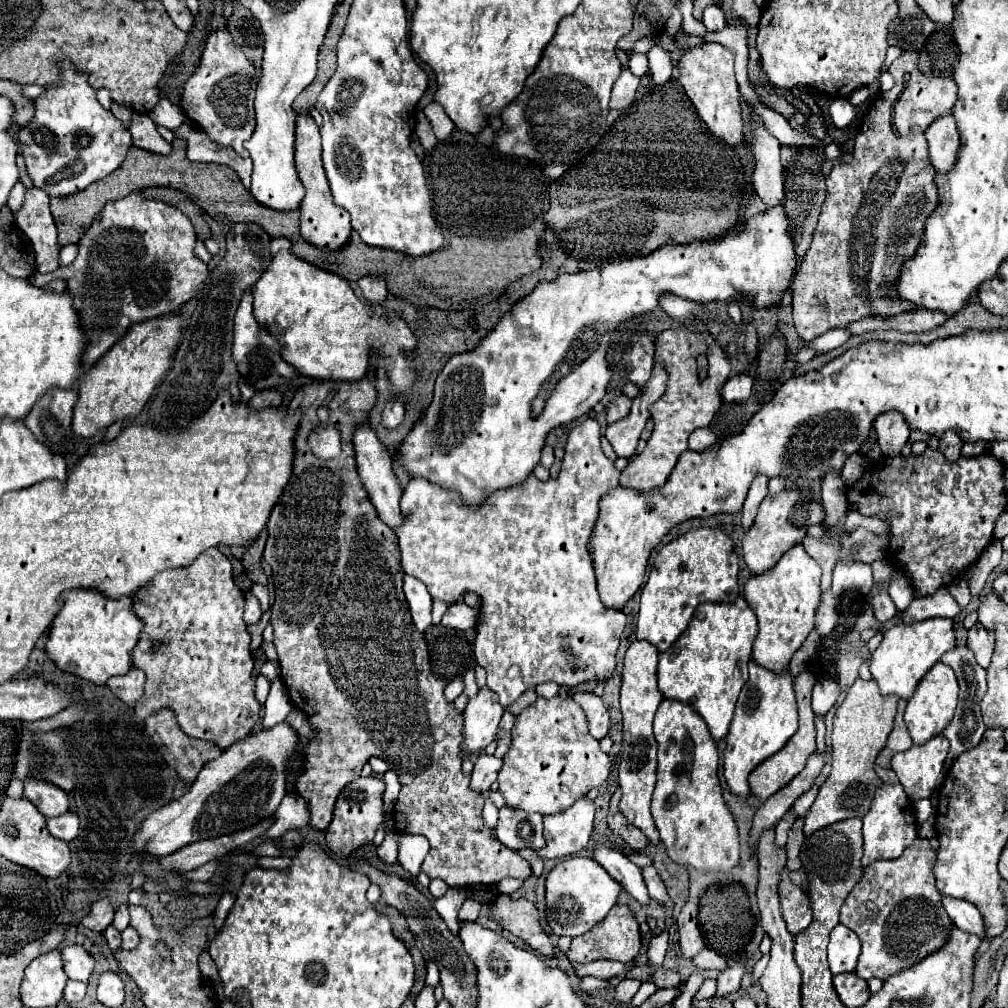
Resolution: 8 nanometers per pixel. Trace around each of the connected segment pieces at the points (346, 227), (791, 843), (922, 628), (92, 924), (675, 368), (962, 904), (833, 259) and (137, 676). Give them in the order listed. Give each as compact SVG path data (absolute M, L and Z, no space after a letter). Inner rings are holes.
M297 112L297 128L295 128L295 168L299 174L301 184L305 186L305 198L301 202L301 232L305 240L311 240L311 244L319 248L339 248L341 244L347 244L351 234L351 222L347 216L347 210L333 204L331 190L327 184L327 176L321 164L321 136L319 126L315 124L313 116L307 112Z
M799 816L793 824L793 828L789 830L789 840L787 840L787 868L789 870L799 870L801 862L799 862L799 848L803 844L803 816Z
M927 618L921 622L899 622L883 632L881 646L875 650L869 668L873 680L879 684L883 696L897 694L899 698L911 698L917 682L939 662L939 658L955 648L953 620L951 618Z
M103 898L103 900L97 900L93 904L91 912L85 918L81 918L81 924L87 926L87 928L91 928L91 930L103 932L107 926L111 926L113 914L115 914L113 904L109 902L109 898Z
M677 328L665 332L665 370L667 370L667 386L665 394L651 404L649 412L655 422L653 434L647 440L647 446L641 454L637 454L627 468L621 472L621 486L633 488L639 492L649 492L653 488L661 488L673 466L677 464L677 458L687 450L687 438L693 430L709 426L713 420L715 412L721 406L719 398L719 388L727 382L729 378L729 358L725 352L715 344L709 332L695 332L687 328ZM705 354L709 360L707 376L699 380L697 372L697 356Z
M943 896L943 906L947 906L947 914L951 914L951 920L959 930L971 932L971 934L987 940L985 922L977 908L969 908L969 904L965 900L949 898L949 896Z
M913 52L901 54L895 60L895 68L901 68L901 74L893 76L895 88L881 92L875 98L867 118L861 124L861 132L857 134L853 160L849 164L835 164L827 176L827 196L819 214L817 228L813 232L813 242L793 276L793 324L803 340L813 340L831 328L845 328L849 322L861 320L863 316L895 316L899 312L913 310L911 304L887 300L879 286L891 284L895 276L899 276L901 264L909 260L919 246L923 224L937 204L937 188L933 184L935 168L947 172L955 164L961 142L955 120L949 112L957 100L957 84L951 76L925 76L919 72ZM881 168L885 168L885 176L877 176Z
M133 668L125 676L113 676L107 686L119 686L115 690L115 694L119 694L119 700L125 702L129 708L135 708L135 704L145 692L145 674Z

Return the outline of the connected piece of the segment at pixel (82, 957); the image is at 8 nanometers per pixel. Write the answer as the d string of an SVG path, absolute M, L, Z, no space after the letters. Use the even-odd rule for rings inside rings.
M73 944L73 946L61 948L61 958L63 958L65 974L69 976L69 980L81 980L81 982L89 980L93 972L93 960L83 946Z

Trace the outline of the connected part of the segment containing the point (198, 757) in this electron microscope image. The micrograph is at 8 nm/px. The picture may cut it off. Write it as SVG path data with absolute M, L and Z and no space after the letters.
M163 710L163 712L157 712L155 716L147 718L147 720L145 720L145 728L147 728L147 734L151 734L153 742L157 744L159 752L163 754L165 762L177 772L177 776L179 776L187 786L191 786L191 784L195 782L195 778L197 778L199 770L203 768L205 760L213 760L213 758L221 752L215 744L211 744L211 742L207 742L207 740L199 740L199 738L187 736L187 734L179 728L179 724L177 724L177 720L175 720L175 714L173 714L171 710Z

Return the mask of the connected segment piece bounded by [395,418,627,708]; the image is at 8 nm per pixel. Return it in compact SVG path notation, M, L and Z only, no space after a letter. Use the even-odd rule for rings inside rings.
M587 418L585 422L577 424L567 438L567 446L565 446L565 458L561 464L561 472L555 480L547 480L547 482L539 482L533 474L527 476L527 480L515 488L507 488L507 490L499 490L495 492L483 506L479 508L471 508L467 506L457 492L439 488L427 480L411 480L403 492L401 498L401 514L403 514L403 524L395 530L397 536L397 544L401 550L401 566L405 570L405 574L421 580L431 598L433 600L441 600L443 604L447 602L459 602L463 598L465 592L475 592L481 596L481 610L479 610L479 620L477 620L477 638L475 638L475 660L477 664L487 672L487 688L497 692L499 702L503 708L509 708L527 688L533 688L541 682L555 682L559 686L577 686L581 682L587 680L607 680L613 670L615 670L615 654L619 648L619 640L621 634L625 630L625 622L627 616L623 614L623 610L613 610L603 606L603 602L599 600L597 594L597 586L595 586L595 570L593 570L593 558L589 552L589 542L593 536L593 528L595 522L599 518L599 500L603 498L603 494L607 494L609 490L619 486L619 470L615 468L615 464L603 454L601 446L599 446L599 438L601 438L601 426L597 420Z

